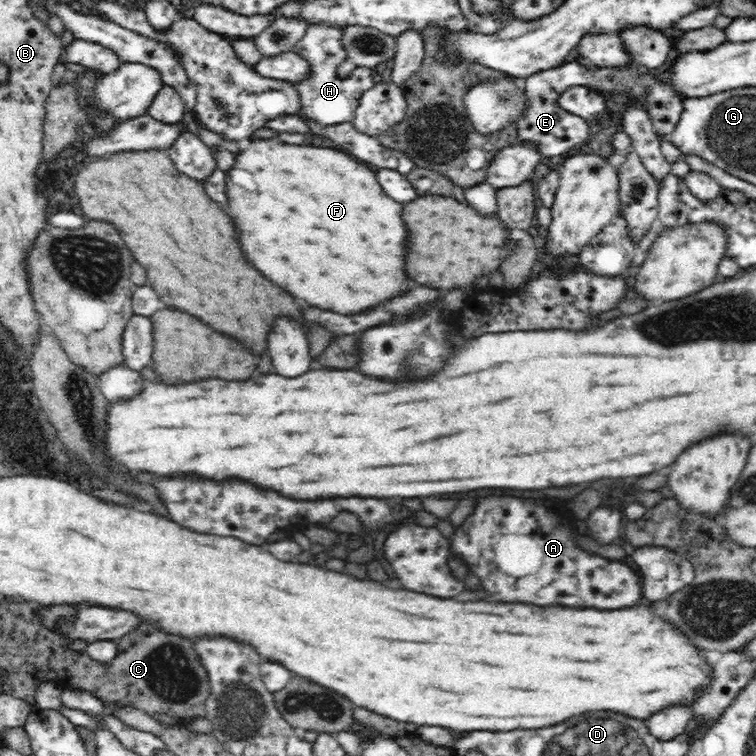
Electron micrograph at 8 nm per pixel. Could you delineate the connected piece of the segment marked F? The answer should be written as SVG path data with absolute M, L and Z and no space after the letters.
M274 140L252 141L250 148L238 156L238 164L228 174L228 196L232 200L228 214L234 218L234 222L242 230L242 244L244 244L248 258L256 264L256 268L260 268L266 276L270 276L272 282L276 282L284 290L292 292L292 296L302 298L308 304L324 308L324 310L332 310L332 312L340 312L340 314L362 314L388 300L394 300L394 298L410 292L410 278L406 276L406 224L402 224L404 204L390 200L390 196L386 196L386 192L382 192L376 172L372 168L368 168L366 164L354 160L352 156L332 150L332 148L292 146L292 144L280 144Z

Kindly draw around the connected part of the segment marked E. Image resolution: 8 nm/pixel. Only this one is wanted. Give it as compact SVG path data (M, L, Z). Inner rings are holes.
M580 60L538 72L523 80L522 86L526 90L529 102L526 103L526 108L521 112L520 119L516 123L518 143L529 144L542 157L558 156L568 152L576 144L586 142L586 138L590 134L588 130L593 130L593 126L590 126L590 123L582 115L566 111L559 103L562 94L572 86L630 94L631 100L642 101L648 109L658 136L672 134L683 111L682 101L675 94L676 91L672 84L662 85L655 69L648 69L640 65L633 65L626 71L618 71L618 69L600 69Z

